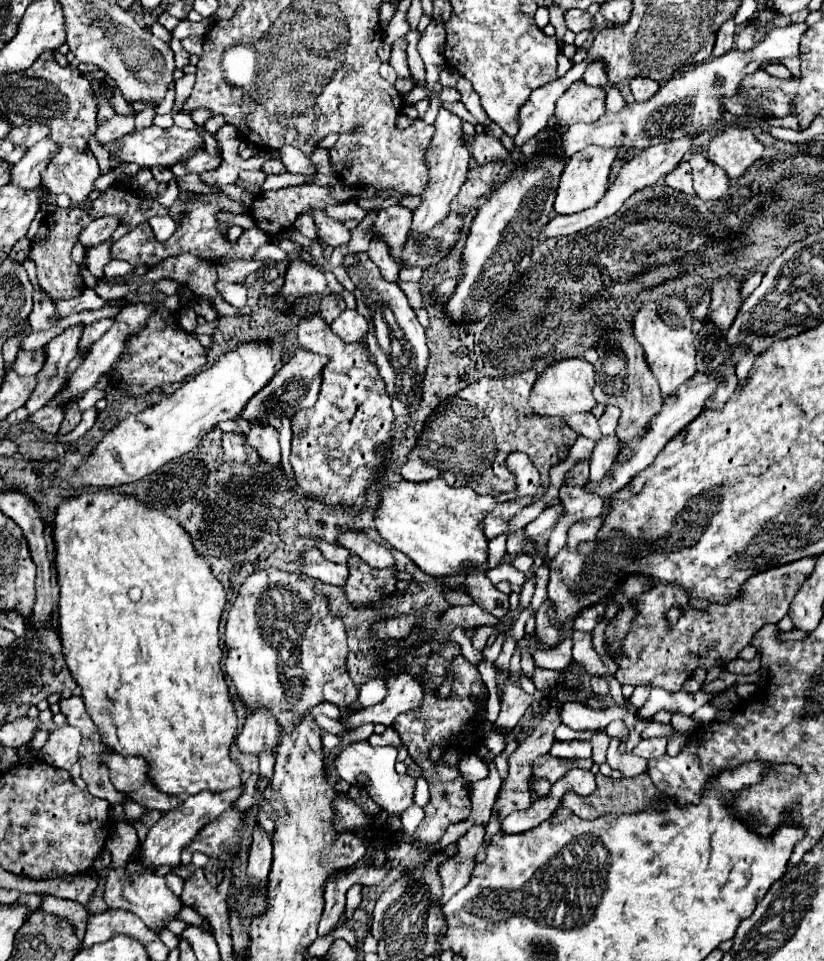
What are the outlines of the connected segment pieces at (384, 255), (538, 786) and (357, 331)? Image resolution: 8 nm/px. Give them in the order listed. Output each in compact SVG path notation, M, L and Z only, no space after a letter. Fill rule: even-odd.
M372 238L370 248L368 248L368 256L374 260L374 264L380 268L382 276L384 276L388 282L396 282L400 266L394 262L394 258L392 258L392 254L390 254L390 248L388 248L388 244L386 244L384 240Z
M530 778L530 792L536 792L536 796L538 798L544 798L544 796L548 796L548 792L550 792L550 784L548 784L548 780L536 780L536 778Z
M346 308L338 318L334 318L330 328L346 344L360 342L366 336L366 318L358 310Z

